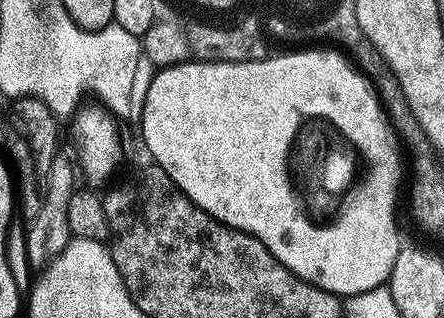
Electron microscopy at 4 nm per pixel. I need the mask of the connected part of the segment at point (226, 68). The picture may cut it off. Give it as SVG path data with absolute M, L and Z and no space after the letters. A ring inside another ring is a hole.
M313 48L310 52L285 52L282 56L270 54L259 62L172 64L169 68L160 69L156 73L158 76L150 82L149 89L145 92L145 105L142 108L140 105L139 108L139 116L141 112L141 136L145 139L146 150L153 155L150 156L152 163L167 170L171 182L175 182L175 186L179 186L179 190L183 194L187 194L187 198L191 198L191 202L195 202L204 212L211 214L219 222L259 238L259 242L263 242L263 246L267 246L267 250L271 250L271 254L275 254L275 258L279 258L279 262L283 262L283 266L290 268L299 278L303 278L328 292L334 292L336 296L348 298L382 287L388 281L391 270L395 266L395 258L403 246L401 232L397 229L397 191L401 188L401 152L403 156L403 148L399 143L397 133L393 131L389 117L385 115L381 107L381 101L378 100L373 85L340 51L337 52L320 52L319 49ZM314 118L320 118L322 121L335 125L338 133L357 150L360 159L364 163L365 160L369 163L369 173L366 174L365 181L354 183L344 199L340 201L339 220L341 218L341 224L333 222L328 226L322 226L320 223L310 221L306 209L295 191L294 181L291 179L291 149L298 139L298 132L302 124L312 121Z

